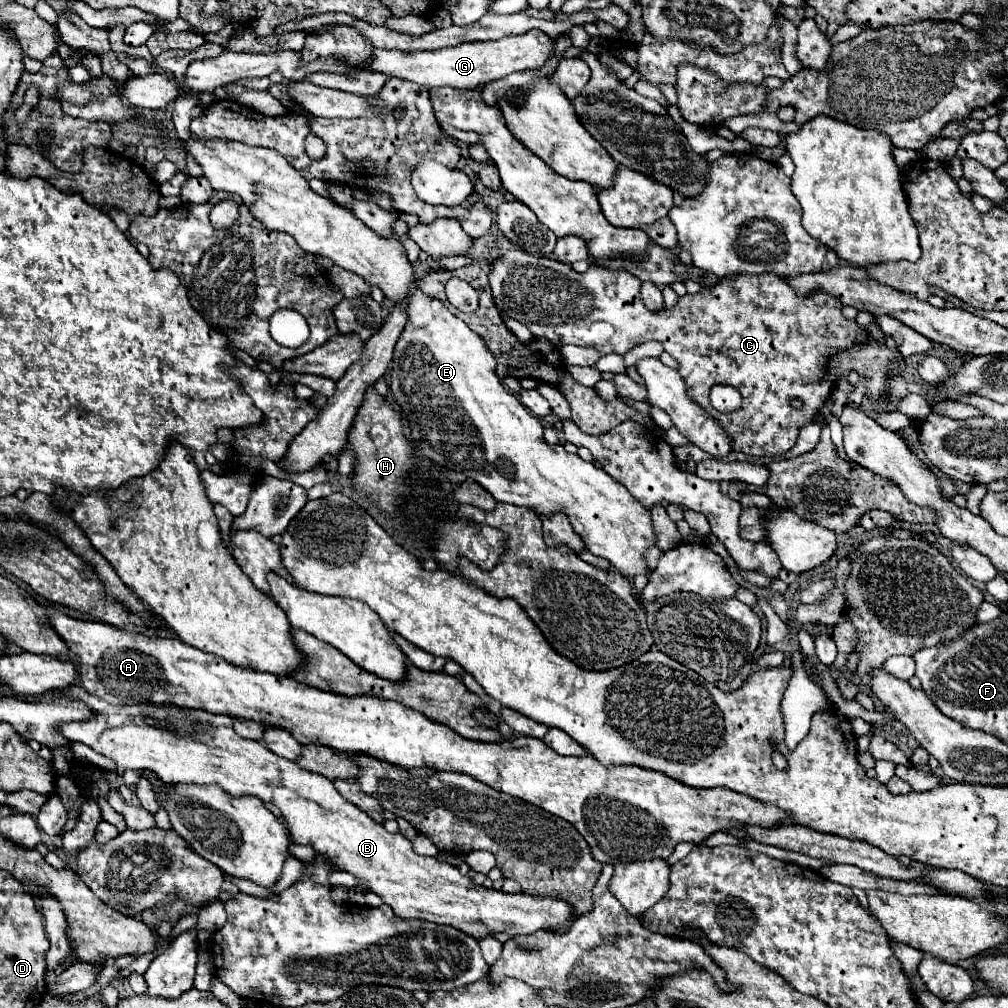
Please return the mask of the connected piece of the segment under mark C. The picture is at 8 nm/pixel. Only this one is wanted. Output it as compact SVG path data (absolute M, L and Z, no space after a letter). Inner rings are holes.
M509 250L505 252L503 256L495 258L491 262L491 270L489 270L489 284L491 284L491 292L493 292L493 302L495 302L495 308L499 310L501 316L507 316L507 318L513 318L513 320L519 320L521 324L527 324L527 328L531 328L531 332L535 334L535 338L543 338L555 346L559 344L575 344L575 346L591 346L595 350L599 350L601 354L625 354L629 352L633 346L637 344L643 344L643 342L649 342L649 340L659 340L663 342L665 346L665 352L669 352L677 364L679 364L679 374L683 376L685 380L685 390L687 390L687 396L691 400L695 400L711 418L715 418L723 430L729 434L731 438L731 446L733 450L737 452L743 452L743 454L751 454L751 456L779 456L783 452L787 452L795 440L797 440L797 434L799 430L809 424L815 416L815 412L821 408L821 404L829 398L835 382L843 376L847 376L851 370L857 370L857 374L861 376L867 376L869 378L869 384L867 384L867 394L873 398L873 400L879 400L885 392L885 380L889 376L889 372L897 366L897 362L901 360L901 354L899 352L893 352L889 350L885 344L877 344L869 332L861 330L855 320L847 320L843 314L841 314L841 302L833 296L833 294L827 294L827 292L821 292L821 290L815 290L811 294L805 294L801 296L799 292L795 292L795 288L789 286L787 278L779 276L779 274L741 274L741 276L727 276L727 278L721 278L715 286L711 288L701 288L701 292L697 294L685 294L679 298L677 306L673 310L663 310L663 312L651 312L643 306L641 302L641 292L639 292L639 286L641 286L641 280L635 278L633 274L629 274L627 270L607 270L603 266L589 266L587 272L579 274L575 272L569 264L563 264L563 262L557 262L553 258L545 258L545 256L533 256L533 254L527 254L523 250ZM713 384L729 384L729 386L735 386L741 396L743 396L743 406L731 414L721 414L717 412L711 404L709 404L709 390ZM793 400L803 400L803 410L795 410L791 406Z

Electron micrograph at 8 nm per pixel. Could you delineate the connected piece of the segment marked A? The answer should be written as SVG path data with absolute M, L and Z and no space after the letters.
M43 604L47 618L61 640L67 644L73 656L77 656L79 678L81 686L93 694L103 698L113 706L135 706L135 704L175 704L181 708L201 708L215 714L229 714L241 720L255 720L267 726L281 726L291 730L293 738L299 744L323 744L337 752L347 754L367 754L379 760L391 762L403 768L435 768L435 770L449 770L469 774L487 786L531 802L559 818L571 822L579 834L587 840L591 854L597 862L603 864L621 864L621 862L635 862L635 860L651 860L651 858L669 858L671 852L679 842L703 842L717 830L741 828L743 824L759 824L759 826L777 826L785 822L789 816L787 812L779 810L773 804L765 804L759 800L749 798L747 794L731 792L727 788L693 788L683 782L669 778L657 770L641 768L641 766L603 766L591 754L587 756L561 756L555 754L545 742L531 736L513 736L503 742L477 742L467 740L455 734L451 728L431 722L423 714L409 710L399 702L387 702L375 696L359 696L359 698L343 698L333 692L323 692L311 688L307 684L295 682L293 678L279 678L269 672L255 672L249 668L239 668L223 658L213 654L201 652L179 640L177 636L147 636L141 632L125 632L111 624L103 622L85 622L71 618L59 612L51 604Z

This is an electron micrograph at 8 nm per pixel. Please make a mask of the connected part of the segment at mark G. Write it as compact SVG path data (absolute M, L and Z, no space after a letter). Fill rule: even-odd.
M530 30L525 34L501 38L501 40L476 41L471 44L459 44L453 48L431 50L431 52L375 50L375 58L369 64L369 70L385 72L395 78L409 80L427 88L453 86L461 90L471 90L477 88L479 84L505 78L511 72L541 68L547 62L549 50L551 50L551 38L541 30Z

